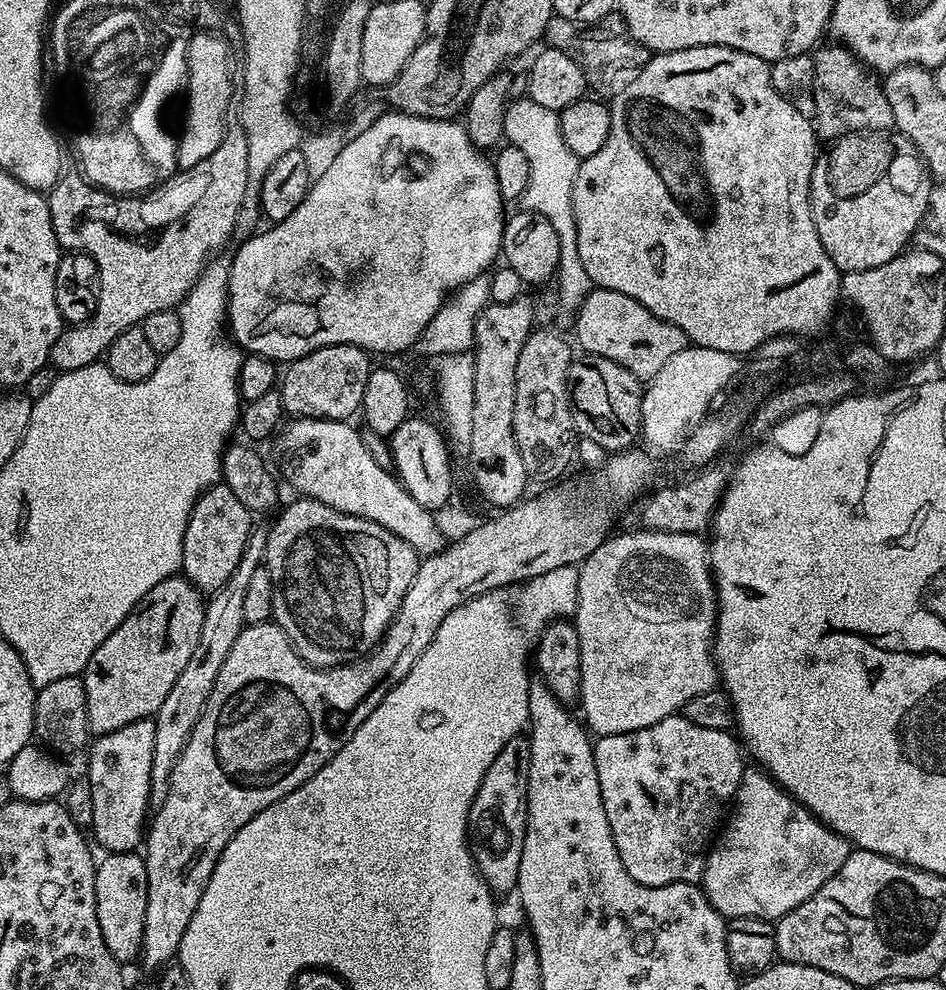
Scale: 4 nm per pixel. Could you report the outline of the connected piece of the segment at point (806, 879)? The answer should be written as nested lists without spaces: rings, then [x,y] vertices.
[[[759,766],[745,767],[731,812],[727,817],[728,825],[727,820],[723,825],[724,833],[722,828],[705,855],[702,877],[704,897],[725,918],[737,920],[753,916],[759,920],[781,920],[790,910],[802,906],[806,898],[818,894],[824,883],[842,870],[846,858],[854,850],[847,838],[825,826]]]

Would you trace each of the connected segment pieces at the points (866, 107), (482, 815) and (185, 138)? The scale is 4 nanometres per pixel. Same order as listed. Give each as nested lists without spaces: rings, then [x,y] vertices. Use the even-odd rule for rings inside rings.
[[[831,43],[817,47],[812,56],[816,71],[814,127],[817,137],[821,141],[831,142],[852,132],[889,131],[893,127],[892,111],[883,83],[843,44]]]
[[[521,734],[510,738],[506,746],[490,762],[490,770],[486,770],[486,778],[482,778],[482,786],[472,799],[468,815],[468,846],[472,850],[472,860],[476,864],[480,876],[487,882],[493,893],[511,893],[516,887],[518,878],[518,862],[522,862],[522,842],[524,831],[528,825],[528,783],[530,782],[530,746],[527,735]]]
[[[193,31],[188,40],[188,74],[186,81],[186,93],[188,101],[184,104],[184,129],[178,132],[177,162],[180,170],[197,167],[204,159],[208,159],[214,150],[218,150],[226,131],[224,119],[228,116],[228,103],[232,100],[232,80],[228,77],[228,56],[230,46],[222,46],[222,38],[218,38],[209,32]]]

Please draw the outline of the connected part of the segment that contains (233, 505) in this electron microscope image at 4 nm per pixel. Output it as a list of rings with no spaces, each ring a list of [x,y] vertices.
[[[223,482],[208,488],[196,500],[194,510],[186,522],[186,534],[182,538],[182,575],[201,593],[218,592],[234,573],[246,550],[248,537],[254,531],[253,513],[238,502],[230,486]]]

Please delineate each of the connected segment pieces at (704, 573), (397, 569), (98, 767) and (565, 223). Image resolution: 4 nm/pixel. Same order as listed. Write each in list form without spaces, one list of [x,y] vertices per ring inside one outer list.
[[[635,530],[624,532],[621,536],[609,535],[594,554],[590,554],[584,563],[579,565],[578,598],[574,601],[576,617],[574,623],[578,630],[578,646],[580,647],[580,694],[578,705],[584,711],[582,720],[597,737],[610,734],[626,734],[630,730],[642,730],[646,726],[654,726],[654,722],[662,722],[662,718],[675,716],[698,694],[713,691],[718,684],[718,669],[712,650],[712,642],[716,634],[716,581],[712,578],[710,548],[700,541],[701,537],[694,532],[653,532],[651,530]]]
[[[296,498],[282,512],[283,508],[272,529],[267,529],[263,558],[273,582],[274,623],[287,634],[297,654],[313,668],[336,668],[368,655],[392,625],[410,582],[414,582],[417,552],[402,542],[402,538],[385,532],[382,526],[339,512],[317,500]]]
[[[112,733],[95,737],[91,748],[86,773],[94,802],[91,835],[96,835],[105,853],[136,852],[146,836],[146,821],[150,816],[150,782],[144,784],[144,772],[132,772],[132,760],[116,760],[116,752],[112,752]]]
[[[527,98],[513,99],[506,110],[504,140],[518,146],[518,150],[526,154],[526,162],[530,162],[530,182],[526,182],[526,190],[518,201],[519,207],[525,212],[542,214],[542,218],[546,218],[558,233],[561,257],[575,258],[578,254],[578,230],[574,222],[572,195],[581,159],[572,153],[570,146],[566,146],[558,113]]]

